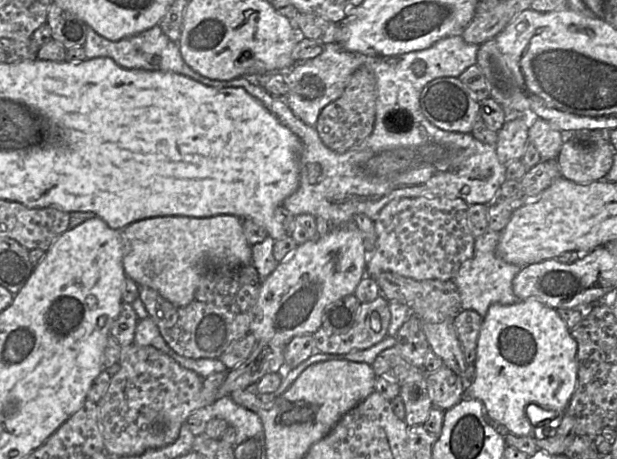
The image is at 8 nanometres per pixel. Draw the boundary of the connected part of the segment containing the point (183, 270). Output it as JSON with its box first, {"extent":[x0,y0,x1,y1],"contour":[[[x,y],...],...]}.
{"extent":[120,214,252,307],"contour":[[[231,214],[150,217],[133,222],[120,232],[126,276],[139,286],[156,290],[179,307],[194,300],[205,271],[236,269],[252,264],[252,250],[243,233],[242,219]]]}

